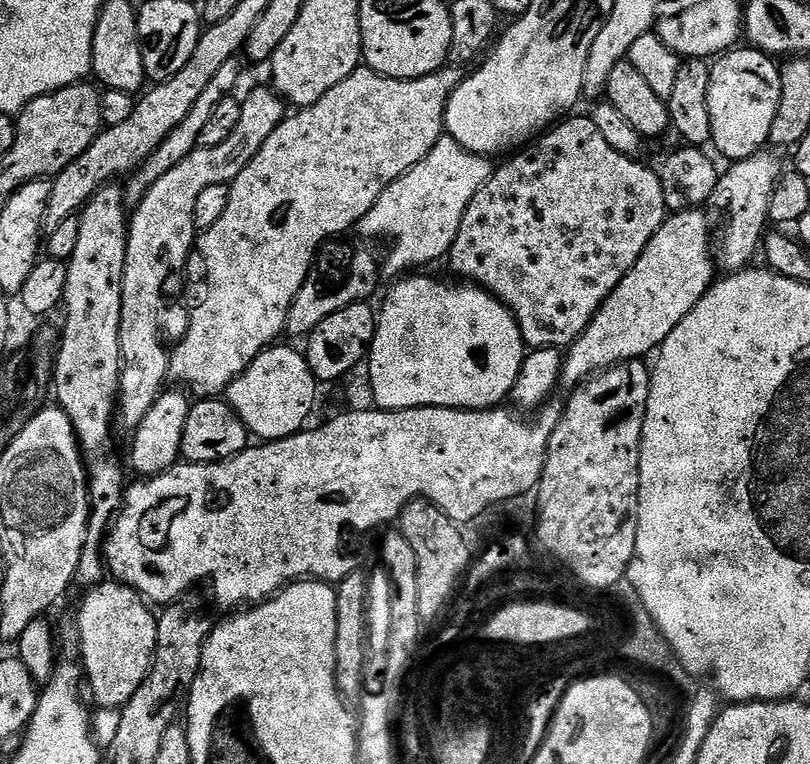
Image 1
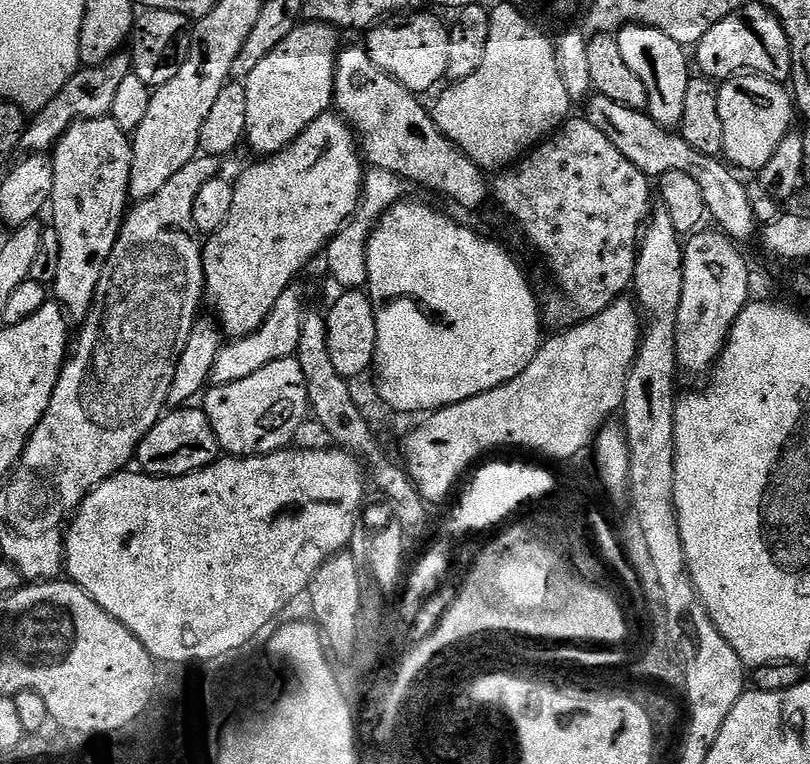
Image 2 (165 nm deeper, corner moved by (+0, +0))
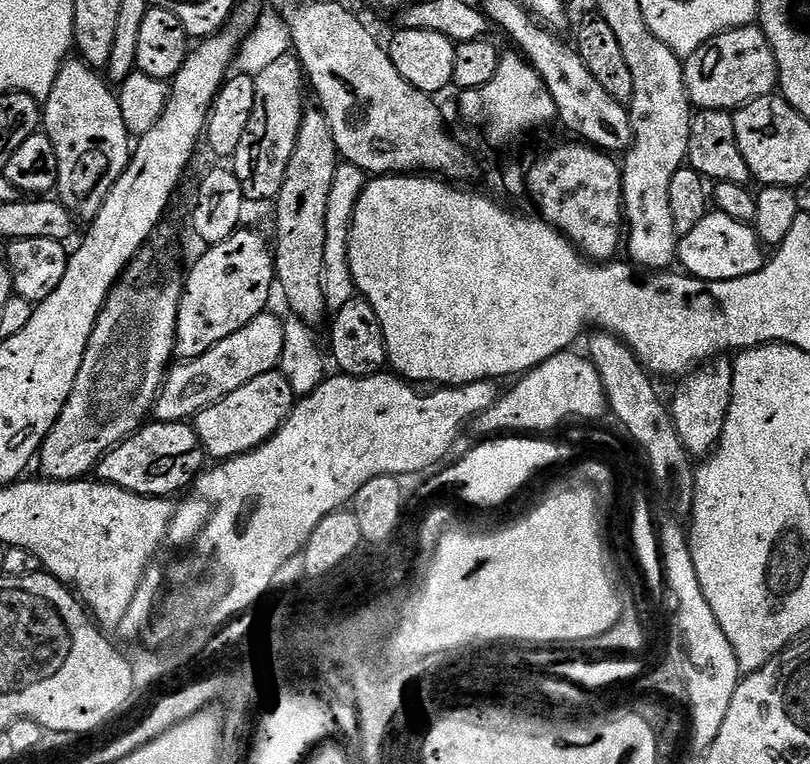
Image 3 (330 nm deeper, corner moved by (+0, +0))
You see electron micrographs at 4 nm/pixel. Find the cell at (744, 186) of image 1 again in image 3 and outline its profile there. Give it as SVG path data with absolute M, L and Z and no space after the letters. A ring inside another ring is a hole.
M727 355L718 356L693 368L677 383L681 384L677 386L676 393L672 396L672 404L670 400L670 411L676 433L688 455L693 458L707 457L720 443L734 386L733 361L728 359Z

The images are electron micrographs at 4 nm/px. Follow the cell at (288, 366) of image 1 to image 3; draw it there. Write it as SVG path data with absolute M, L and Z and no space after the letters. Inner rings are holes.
M278 370L262 374L262 378L246 382L246 386L226 394L226 398L214 402L197 414L194 427L200 445L216 462L232 460L235 456L246 454L266 443L283 426L285 418L292 412L293 403L292 387L284 375Z

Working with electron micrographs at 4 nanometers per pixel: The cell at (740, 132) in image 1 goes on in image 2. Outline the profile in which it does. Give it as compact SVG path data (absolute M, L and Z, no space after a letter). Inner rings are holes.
M755 74L734 76L723 81L719 89L718 115L722 117L723 159L741 173L759 174L766 162L774 158L774 150L778 150L778 145L793 131L793 93L781 81Z

